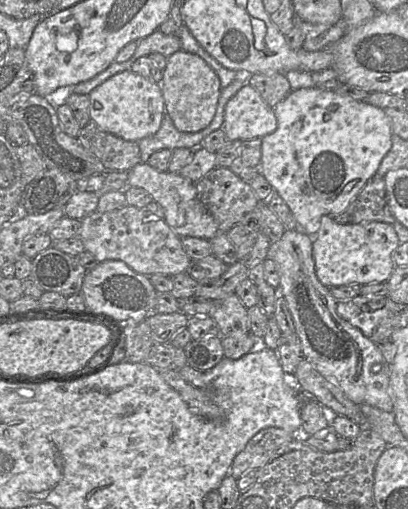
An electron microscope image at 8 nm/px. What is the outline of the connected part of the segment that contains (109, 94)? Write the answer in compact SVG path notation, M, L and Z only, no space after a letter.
M130 69L111 76L88 96L90 121L99 129L128 141L138 142L155 134L165 114L161 84L131 72Z

